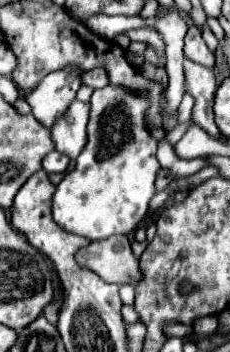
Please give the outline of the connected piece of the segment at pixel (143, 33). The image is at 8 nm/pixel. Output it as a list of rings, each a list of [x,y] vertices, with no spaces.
[[[139,28],[139,29],[132,29],[129,31],[124,32],[124,34],[131,40],[131,41],[138,41],[143,43],[149,43],[157,52],[157,56],[165,61],[165,45],[163,42],[163,38],[159,32],[153,30],[153,28]]]

